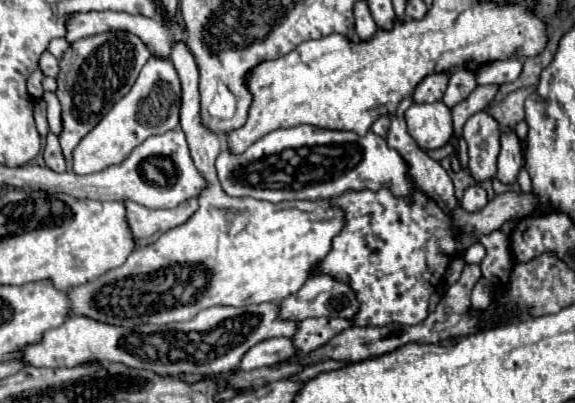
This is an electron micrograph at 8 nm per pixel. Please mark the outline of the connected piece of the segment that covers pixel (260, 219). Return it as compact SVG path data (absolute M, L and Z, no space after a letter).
M178 48L174 56L170 56L174 68L180 76L182 84L182 108L180 108L180 126L186 134L192 160L202 176L208 180L208 186L200 194L200 208L196 214L182 226L164 232L154 244L144 248L136 248L128 260L98 276L92 282L76 286L68 292L70 310L74 314L114 324L114 326L140 326L140 324L170 324L192 320L200 310L210 306L246 306L246 304L262 304L262 302L278 302L282 296L290 296L298 292L298 288L310 278L310 272L318 260L326 258L330 252L332 238L342 230L344 216L342 210L332 206L328 200L306 202L262 202L254 198L232 198L228 196L216 178L214 162L222 150L220 136L208 130L202 124L200 116L200 92L198 92L198 66L188 48Z

